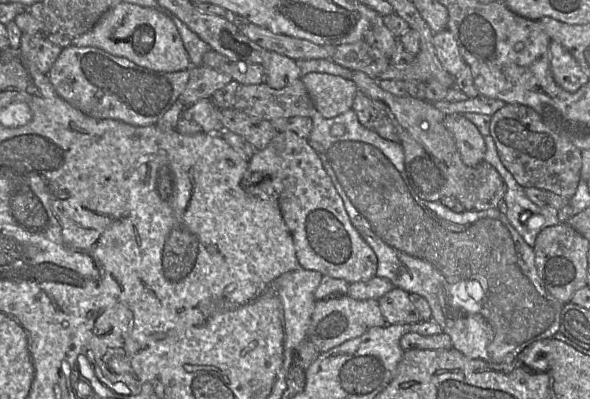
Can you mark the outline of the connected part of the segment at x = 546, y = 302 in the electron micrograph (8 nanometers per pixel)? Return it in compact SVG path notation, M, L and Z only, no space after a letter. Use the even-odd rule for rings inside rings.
M349 109L345 113L331 119L324 118L320 112L315 110L311 119L313 126L307 141L316 151L337 192L342 197L345 209L353 226L375 252L378 259L376 275L388 279L394 287L401 288L407 293L416 293L424 297L431 308L431 320L435 321L442 328L443 333L449 335L453 348L470 359L480 359L490 363L509 363L532 343L551 338L559 331L560 316L565 304L562 304L554 298L545 289L535 265L533 247L524 241L522 236L511 225L506 214L499 211L498 208L483 211L465 210L462 213L456 213L442 205L440 201L425 201L420 199L408 184L405 174L404 150L401 144L386 140L373 129L364 127L359 122L357 114L353 109ZM336 123L341 123L345 126L344 134L340 136L333 136L331 134L331 127Z

